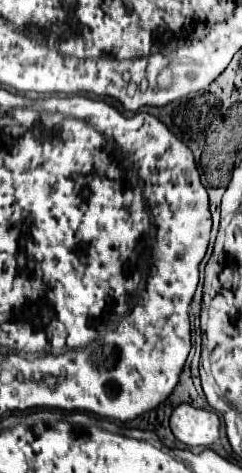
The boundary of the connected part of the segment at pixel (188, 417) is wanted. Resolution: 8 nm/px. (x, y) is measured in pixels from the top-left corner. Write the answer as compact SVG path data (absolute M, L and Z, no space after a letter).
M180 404L170 416L170 428L174 436L186 446L206 448L218 440L220 420L214 412L196 408L192 404Z

